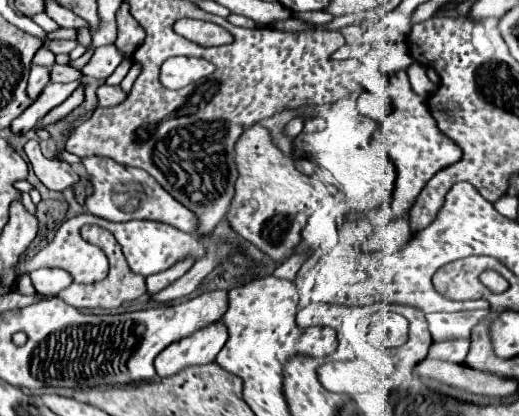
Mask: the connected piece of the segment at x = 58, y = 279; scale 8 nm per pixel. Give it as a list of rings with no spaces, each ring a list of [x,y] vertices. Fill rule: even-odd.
[[[41,268],[31,272],[31,282],[37,292],[41,294],[59,294],[63,288],[67,288],[73,280],[65,270],[59,268]]]

